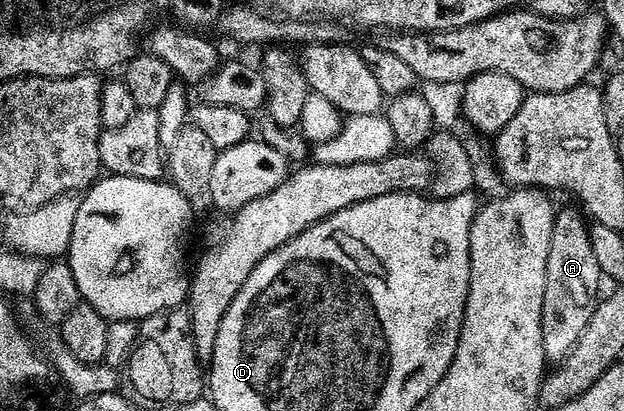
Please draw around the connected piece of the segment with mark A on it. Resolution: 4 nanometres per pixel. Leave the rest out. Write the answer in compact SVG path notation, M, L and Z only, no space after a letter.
M579 210L560 211L555 217L553 246L549 250L549 274L543 307L545 354L552 365L562 364L581 342L589 322L593 322L595 311L599 309L599 283L604 283L604 280L603 268L593 250L591 230L584 213Z

